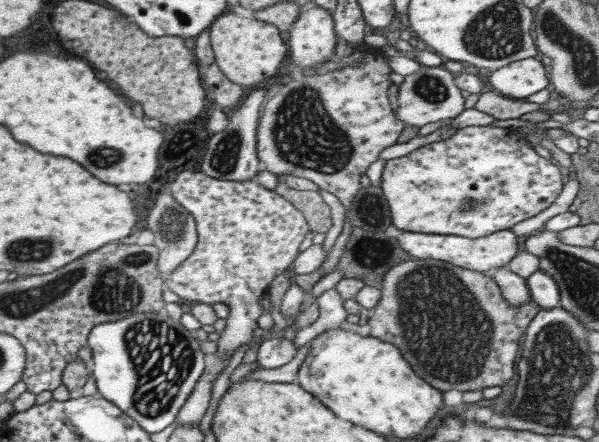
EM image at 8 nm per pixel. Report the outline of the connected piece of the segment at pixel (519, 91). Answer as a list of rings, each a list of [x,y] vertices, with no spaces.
[[[538,57],[506,64],[485,75],[484,79],[490,83],[495,93],[519,100],[545,89],[548,84]]]

